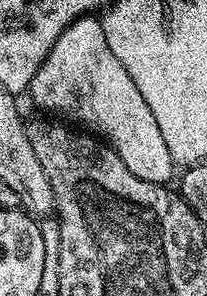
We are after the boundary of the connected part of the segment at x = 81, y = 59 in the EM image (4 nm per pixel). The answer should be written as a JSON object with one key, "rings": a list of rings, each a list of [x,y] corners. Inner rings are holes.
{"rings":[[[83,17],[67,25],[34,74],[28,95],[42,110],[39,112],[77,125],[105,141],[140,181],[163,185],[171,182],[176,156],[168,153],[166,138],[156,125],[156,117],[152,117],[152,109],[148,109],[148,101],[136,89],[136,81],[128,77],[128,69],[108,49],[104,29],[97,18]]]}

